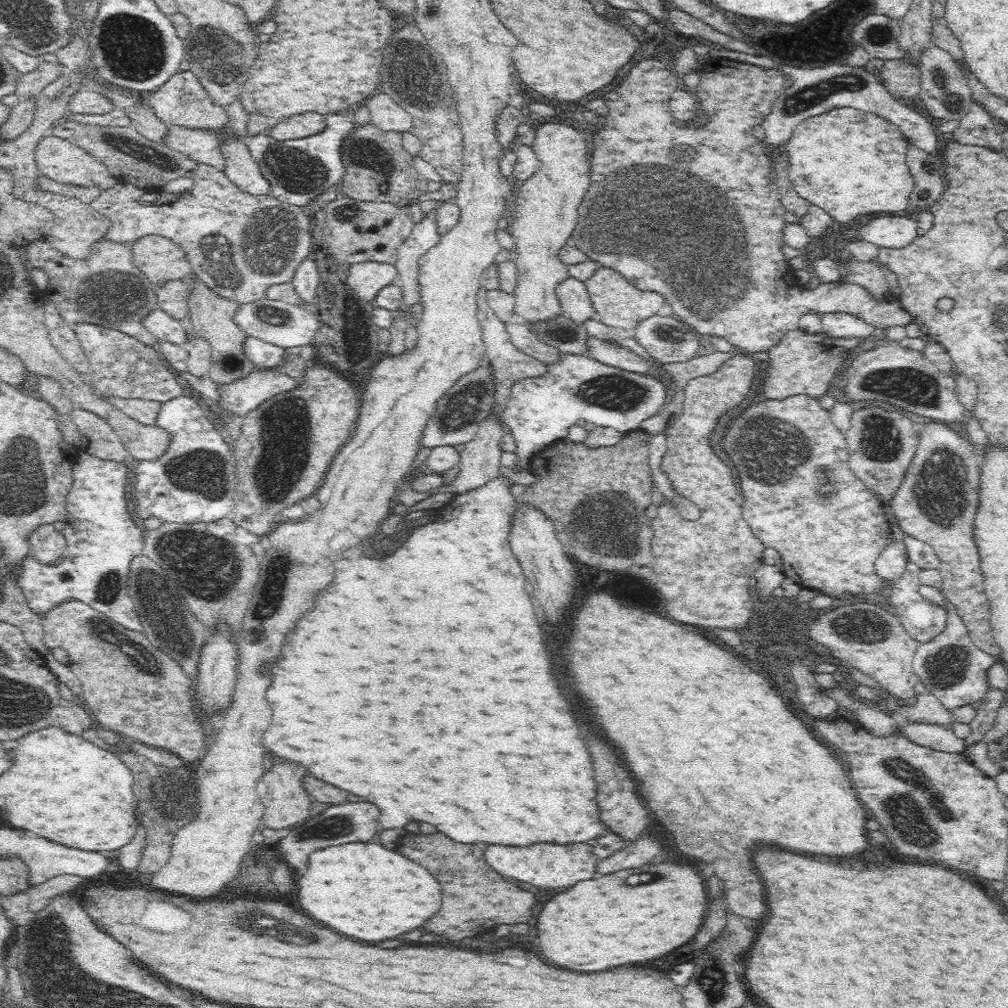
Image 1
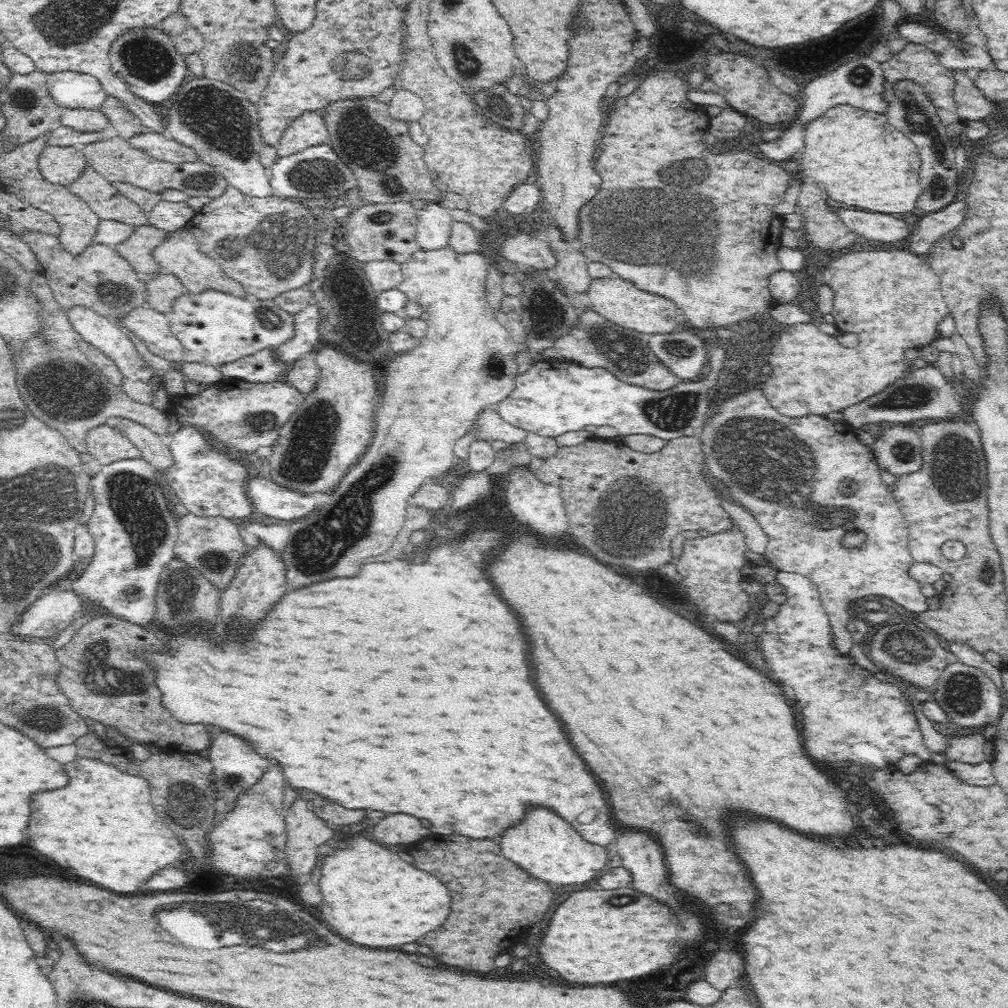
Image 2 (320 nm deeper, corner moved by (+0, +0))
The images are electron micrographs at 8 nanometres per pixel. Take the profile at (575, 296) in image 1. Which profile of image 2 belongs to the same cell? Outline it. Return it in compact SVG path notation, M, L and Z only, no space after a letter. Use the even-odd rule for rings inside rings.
M547 228L546 234L554 251L556 264L552 268L552 278L558 281L562 288L574 294L587 292L593 278L586 268L588 260L580 250L573 249L571 244L561 239L561 234L554 228Z

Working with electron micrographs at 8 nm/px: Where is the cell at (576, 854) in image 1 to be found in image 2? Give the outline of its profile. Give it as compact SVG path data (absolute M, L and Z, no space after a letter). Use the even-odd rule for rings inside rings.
M532 810L522 826L516 826L502 836L500 850L506 860L551 886L584 884L591 880L595 882L600 870L606 869L605 864L611 853L608 847L589 843L570 824L550 810Z

